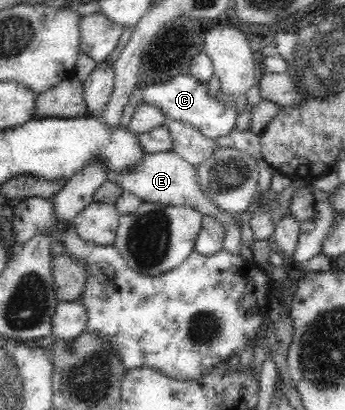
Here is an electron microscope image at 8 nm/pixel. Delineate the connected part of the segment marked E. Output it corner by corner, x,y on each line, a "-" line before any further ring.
175,151
168,153
148,154
144,158
144,163
138,166
132,173
113,180
117,185
123,187
125,191
139,196
144,202
159,203
161,206
169,206
175,208
189,208
201,218
211,218
221,222
223,226
223,237
221,249
231,255
240,255
242,237
241,224
236,218
235,213
228,213
221,207
218,207
207,193
202,191
199,184
197,167
189,165
189,163
179,158

